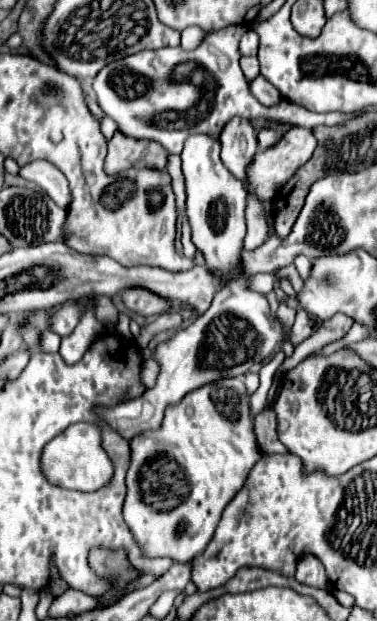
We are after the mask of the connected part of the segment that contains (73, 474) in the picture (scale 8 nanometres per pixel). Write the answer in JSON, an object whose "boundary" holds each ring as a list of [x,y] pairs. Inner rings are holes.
{"boundary":[[[80,422],[70,425],[58,437],[46,443],[42,453],[42,473],[46,475],[48,483],[62,489],[76,489],[76,491],[100,489],[109,483],[114,473],[112,461],[101,445],[102,429],[98,427],[98,423],[94,425]],[[104,456],[106,456],[106,464]]]}

